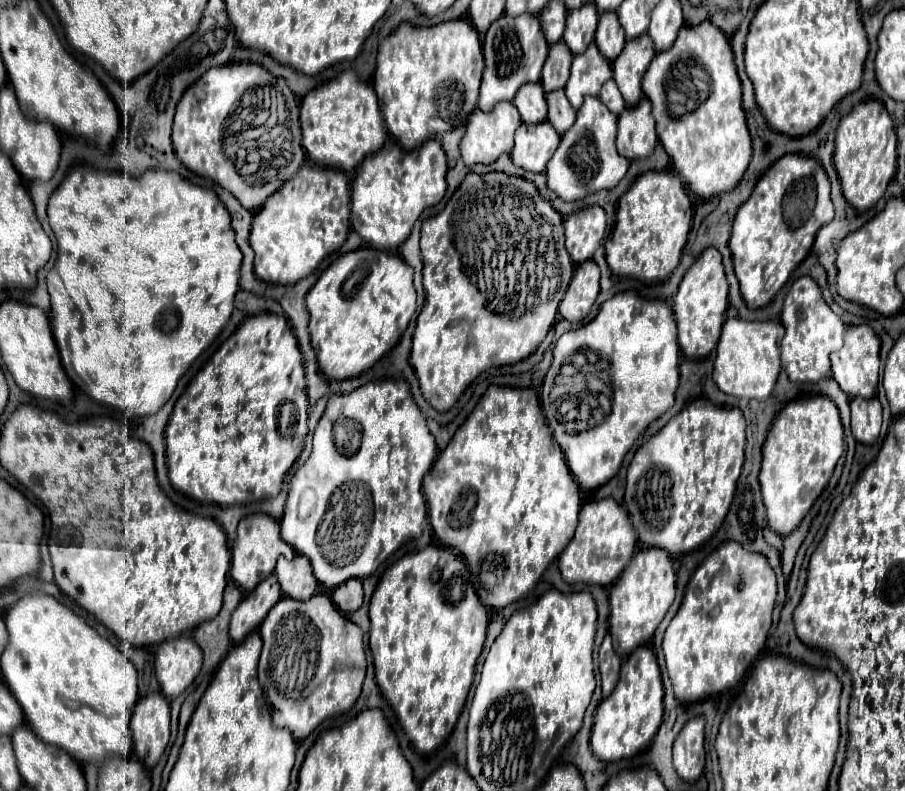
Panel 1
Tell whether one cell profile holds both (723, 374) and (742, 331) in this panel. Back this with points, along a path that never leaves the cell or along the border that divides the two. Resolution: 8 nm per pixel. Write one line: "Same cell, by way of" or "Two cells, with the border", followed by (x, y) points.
Same cell, by way of (733, 362)

